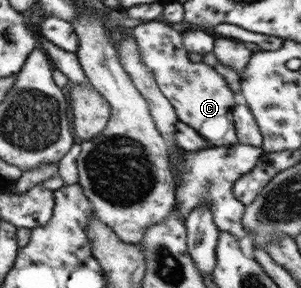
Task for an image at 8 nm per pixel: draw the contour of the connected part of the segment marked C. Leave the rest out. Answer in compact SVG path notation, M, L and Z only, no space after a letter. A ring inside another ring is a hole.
M156 20L137 25L134 37L143 64L149 68L159 89L171 102L178 121L193 127L211 148L239 145L232 111L241 99L213 67L189 60L179 31L175 26Z

